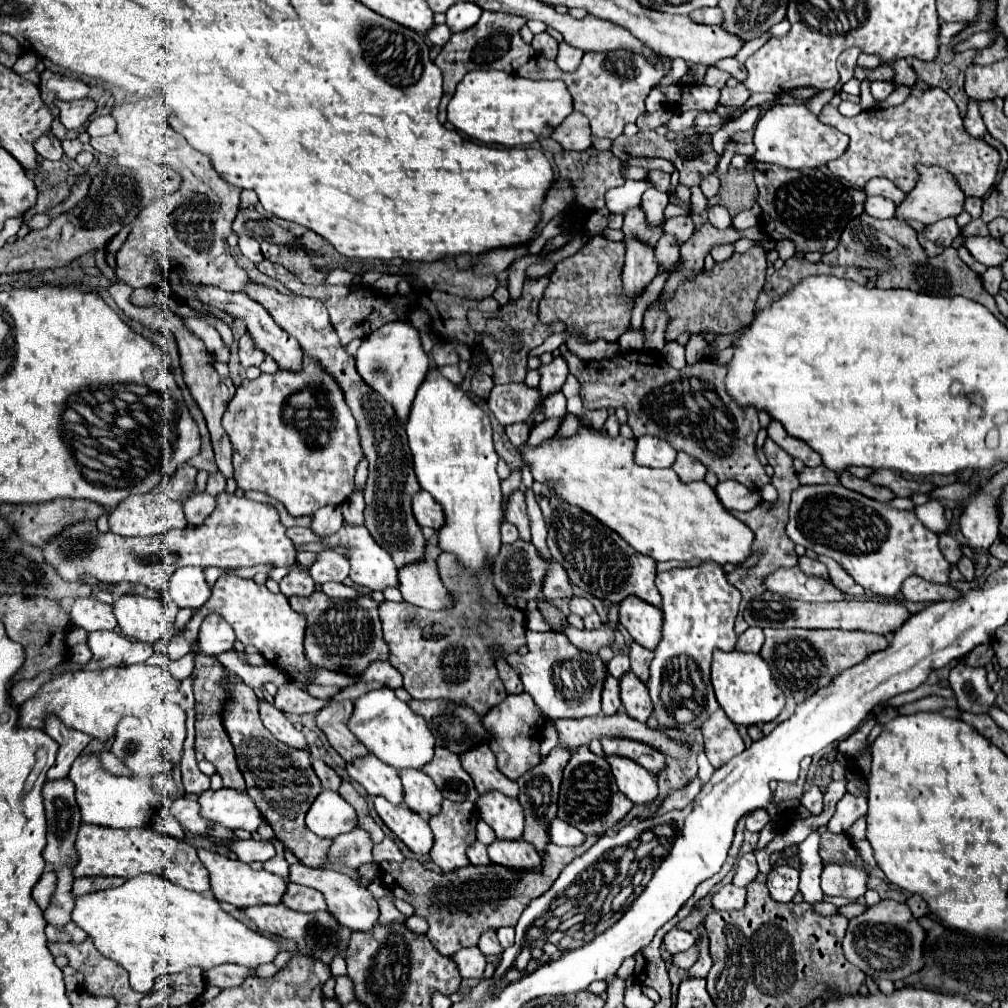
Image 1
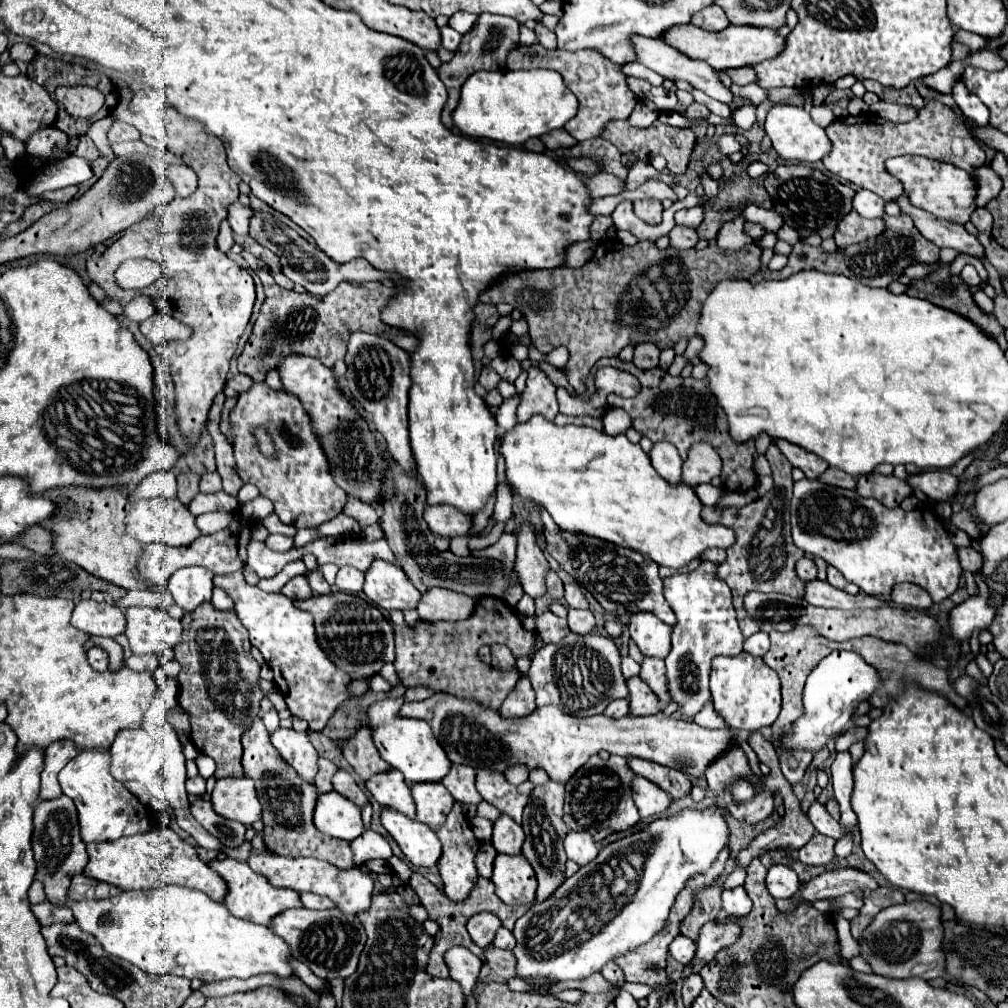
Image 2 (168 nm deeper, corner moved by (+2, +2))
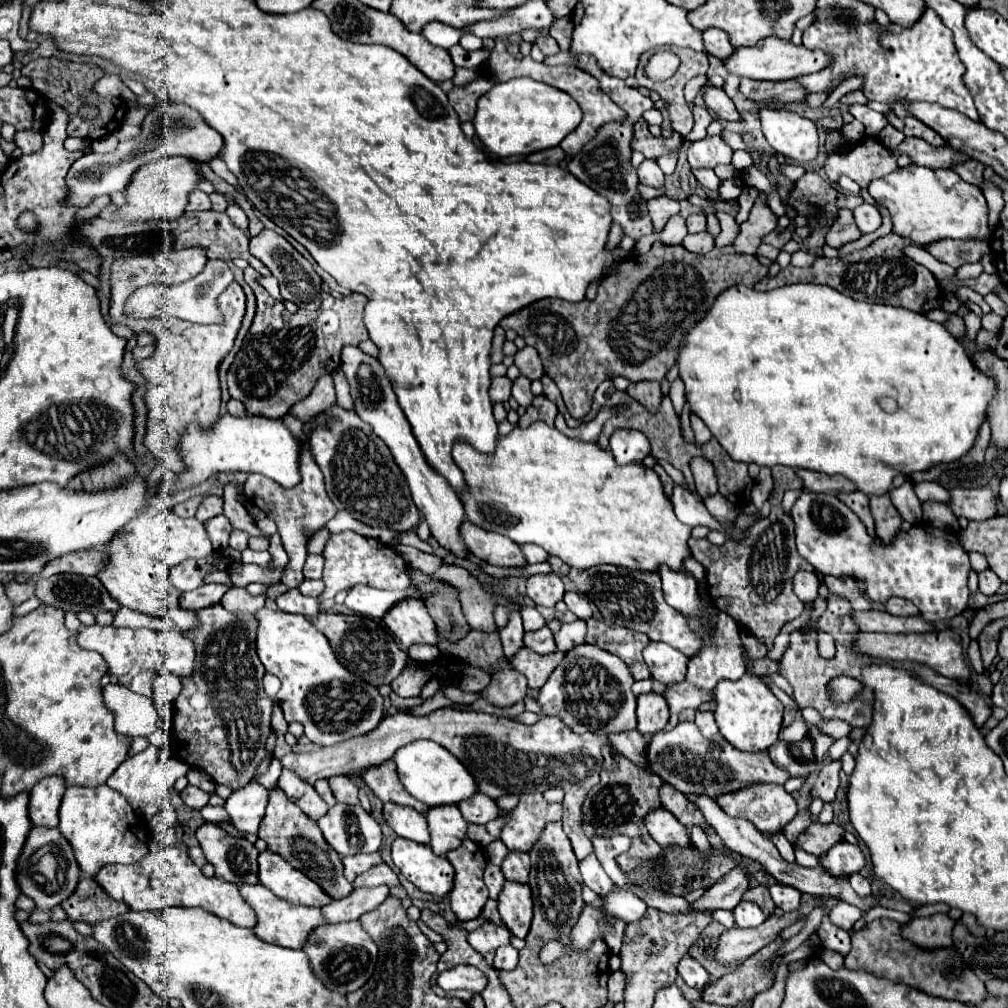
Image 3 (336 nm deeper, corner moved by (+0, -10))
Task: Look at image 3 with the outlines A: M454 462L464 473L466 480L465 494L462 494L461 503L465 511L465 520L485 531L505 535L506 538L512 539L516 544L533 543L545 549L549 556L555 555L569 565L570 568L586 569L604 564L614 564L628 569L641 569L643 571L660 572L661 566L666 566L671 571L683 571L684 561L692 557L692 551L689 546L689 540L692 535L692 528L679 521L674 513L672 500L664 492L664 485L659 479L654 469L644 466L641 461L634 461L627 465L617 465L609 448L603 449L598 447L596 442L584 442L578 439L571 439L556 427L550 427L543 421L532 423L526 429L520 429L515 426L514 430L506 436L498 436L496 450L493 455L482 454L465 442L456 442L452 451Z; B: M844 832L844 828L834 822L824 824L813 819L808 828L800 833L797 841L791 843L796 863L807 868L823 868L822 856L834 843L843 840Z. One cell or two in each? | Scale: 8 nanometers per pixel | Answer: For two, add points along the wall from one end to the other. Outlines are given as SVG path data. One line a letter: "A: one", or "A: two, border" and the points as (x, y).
A: one
B: two, border (795, 850), (803, 849), (821, 857)

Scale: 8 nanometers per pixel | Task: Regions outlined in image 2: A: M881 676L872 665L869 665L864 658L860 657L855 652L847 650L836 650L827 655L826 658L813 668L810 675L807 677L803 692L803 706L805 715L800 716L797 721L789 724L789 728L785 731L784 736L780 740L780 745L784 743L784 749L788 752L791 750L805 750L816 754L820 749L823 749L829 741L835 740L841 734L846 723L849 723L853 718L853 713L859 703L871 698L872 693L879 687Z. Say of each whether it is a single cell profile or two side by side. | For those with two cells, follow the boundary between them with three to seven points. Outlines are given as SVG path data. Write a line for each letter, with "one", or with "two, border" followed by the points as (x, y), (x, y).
A: one

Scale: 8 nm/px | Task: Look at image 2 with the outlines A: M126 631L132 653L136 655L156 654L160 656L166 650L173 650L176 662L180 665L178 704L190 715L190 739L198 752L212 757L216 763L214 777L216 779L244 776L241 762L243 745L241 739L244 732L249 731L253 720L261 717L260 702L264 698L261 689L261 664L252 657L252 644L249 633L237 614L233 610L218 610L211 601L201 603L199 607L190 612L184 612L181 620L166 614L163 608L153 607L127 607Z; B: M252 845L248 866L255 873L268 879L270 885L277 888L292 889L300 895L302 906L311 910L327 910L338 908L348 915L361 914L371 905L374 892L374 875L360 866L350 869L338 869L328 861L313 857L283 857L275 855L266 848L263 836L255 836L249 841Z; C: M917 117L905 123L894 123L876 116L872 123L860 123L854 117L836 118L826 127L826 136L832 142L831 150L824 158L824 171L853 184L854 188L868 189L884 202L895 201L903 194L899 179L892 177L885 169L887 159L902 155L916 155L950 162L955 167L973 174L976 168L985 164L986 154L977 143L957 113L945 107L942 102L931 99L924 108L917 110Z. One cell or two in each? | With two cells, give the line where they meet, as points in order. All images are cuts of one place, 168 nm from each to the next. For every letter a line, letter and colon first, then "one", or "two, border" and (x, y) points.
A: two, border (181, 620), (182, 631), (180, 641), (173, 650)
B: two, border (298, 893), (309, 891), (327, 896), (337, 907)
C: one

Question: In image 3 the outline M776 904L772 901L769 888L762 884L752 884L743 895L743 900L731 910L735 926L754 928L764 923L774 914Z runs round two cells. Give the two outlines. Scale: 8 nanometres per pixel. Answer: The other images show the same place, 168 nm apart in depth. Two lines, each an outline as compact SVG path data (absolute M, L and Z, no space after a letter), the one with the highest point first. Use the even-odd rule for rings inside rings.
M752 884L752 886L746 890L746 894L743 895L743 900L754 902L760 906L766 918L773 915L776 909L776 904L772 901L769 888L764 884Z
M742 900L734 909L733 914L735 926L740 928L754 928L766 921L766 916L760 906L751 901Z

